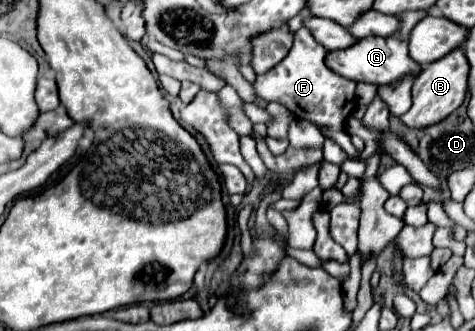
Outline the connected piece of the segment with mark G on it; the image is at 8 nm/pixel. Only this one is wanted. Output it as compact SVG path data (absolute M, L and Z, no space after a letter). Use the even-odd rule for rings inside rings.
M364 37L358 39L354 45L340 49L340 51L328 51L326 65L334 73L350 79L350 81L364 81L372 85L386 85L398 81L406 73L420 73L420 65L416 65L408 55L408 43L398 41L396 37Z

